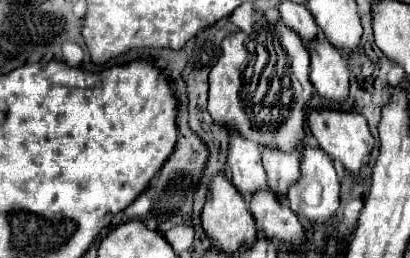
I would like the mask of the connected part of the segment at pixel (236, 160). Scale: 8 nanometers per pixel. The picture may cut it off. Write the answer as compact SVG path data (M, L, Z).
M237 132L229 134L227 168L231 172L233 184L245 198L267 186L265 170L261 164L261 146Z

